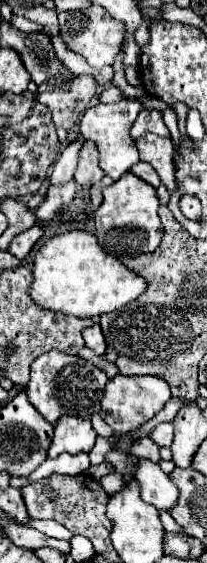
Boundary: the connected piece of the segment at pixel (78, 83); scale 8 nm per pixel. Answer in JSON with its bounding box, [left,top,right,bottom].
[37,75,97,129]

